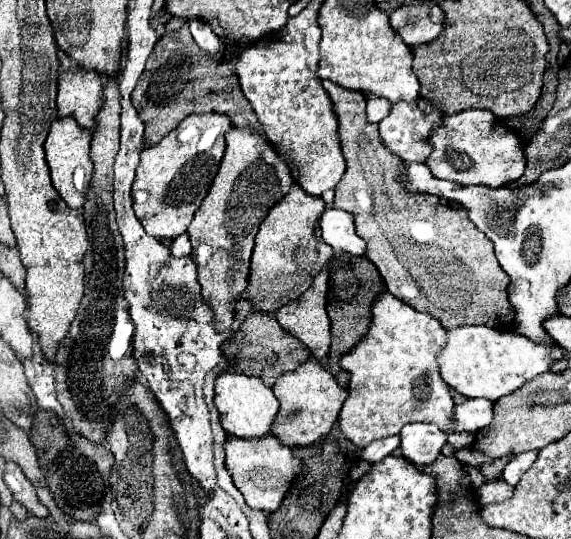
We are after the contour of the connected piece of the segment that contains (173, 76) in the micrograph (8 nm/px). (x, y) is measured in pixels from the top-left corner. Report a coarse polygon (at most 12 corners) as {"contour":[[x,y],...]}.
{"contour":[[187,23],[157,41],[131,95],[145,145],[191,113],[263,135],[241,93],[243,47],[211,59]]}

